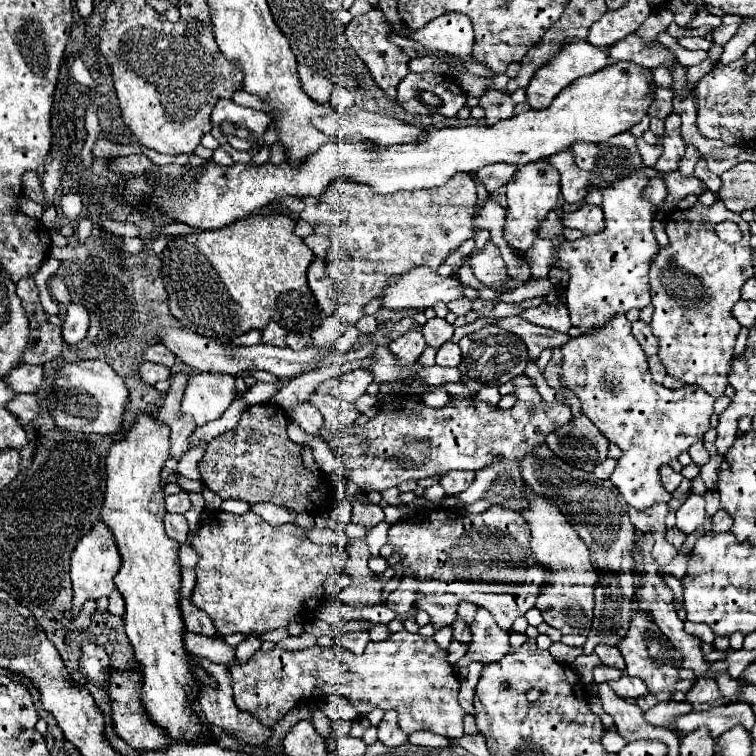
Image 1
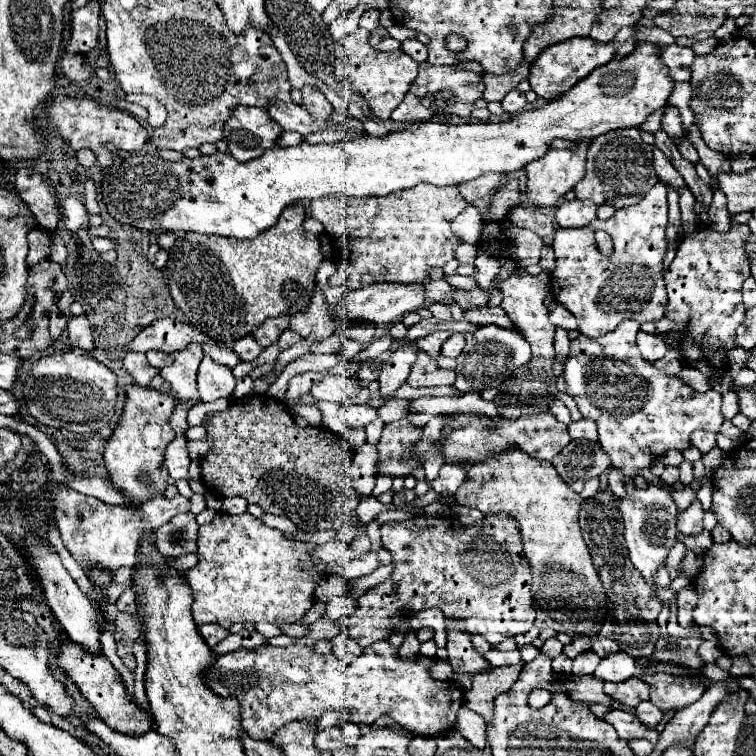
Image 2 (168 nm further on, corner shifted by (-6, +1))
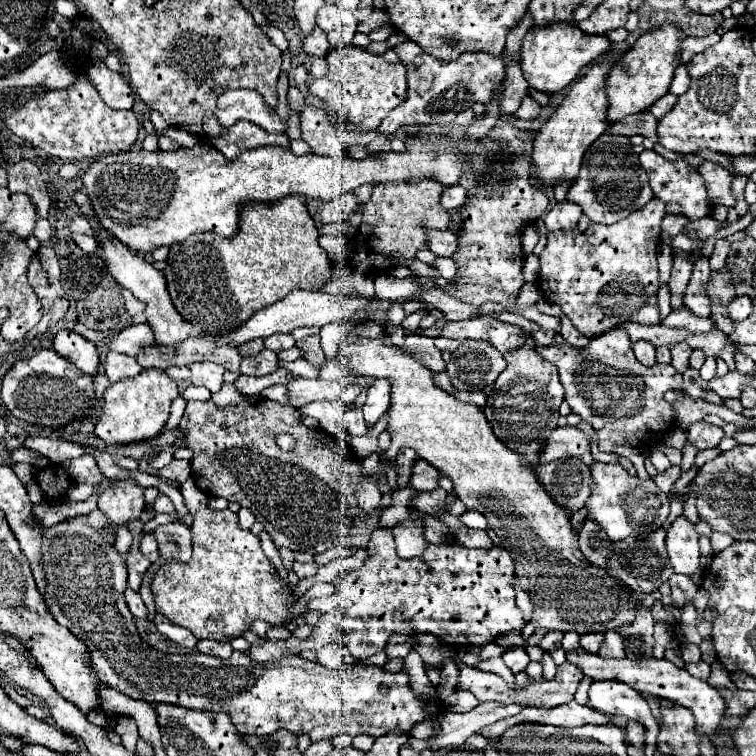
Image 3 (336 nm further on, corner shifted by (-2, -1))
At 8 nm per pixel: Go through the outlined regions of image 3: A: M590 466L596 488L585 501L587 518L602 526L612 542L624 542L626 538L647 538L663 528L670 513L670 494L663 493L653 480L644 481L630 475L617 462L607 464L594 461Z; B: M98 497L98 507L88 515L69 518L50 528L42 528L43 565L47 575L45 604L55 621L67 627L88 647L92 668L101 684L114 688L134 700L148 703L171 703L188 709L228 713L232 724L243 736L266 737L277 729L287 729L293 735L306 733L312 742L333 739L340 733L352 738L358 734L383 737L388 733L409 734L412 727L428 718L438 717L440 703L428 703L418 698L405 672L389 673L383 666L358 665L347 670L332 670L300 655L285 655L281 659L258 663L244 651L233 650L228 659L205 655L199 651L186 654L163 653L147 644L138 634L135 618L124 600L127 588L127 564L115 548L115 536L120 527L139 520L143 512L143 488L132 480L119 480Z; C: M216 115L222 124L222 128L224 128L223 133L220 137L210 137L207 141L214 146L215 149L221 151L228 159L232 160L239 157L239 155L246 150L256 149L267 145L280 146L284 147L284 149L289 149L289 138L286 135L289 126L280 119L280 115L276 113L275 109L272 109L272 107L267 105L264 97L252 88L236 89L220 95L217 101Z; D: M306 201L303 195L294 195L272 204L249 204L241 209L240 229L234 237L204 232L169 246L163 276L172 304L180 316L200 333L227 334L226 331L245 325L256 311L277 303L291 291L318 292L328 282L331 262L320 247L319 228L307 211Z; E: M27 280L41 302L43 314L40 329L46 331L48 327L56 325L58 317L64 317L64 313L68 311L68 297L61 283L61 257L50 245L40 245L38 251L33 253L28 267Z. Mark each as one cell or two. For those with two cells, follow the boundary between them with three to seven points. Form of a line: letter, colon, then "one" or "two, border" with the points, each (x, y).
A: one
B: two, border (97, 509), (104, 515), (105, 520), (98, 534), (106, 541), (113, 541)
C: two, border (224, 129), (236, 120), (242, 119), (254, 122), (269, 132), (285, 135)
D: one
E: one

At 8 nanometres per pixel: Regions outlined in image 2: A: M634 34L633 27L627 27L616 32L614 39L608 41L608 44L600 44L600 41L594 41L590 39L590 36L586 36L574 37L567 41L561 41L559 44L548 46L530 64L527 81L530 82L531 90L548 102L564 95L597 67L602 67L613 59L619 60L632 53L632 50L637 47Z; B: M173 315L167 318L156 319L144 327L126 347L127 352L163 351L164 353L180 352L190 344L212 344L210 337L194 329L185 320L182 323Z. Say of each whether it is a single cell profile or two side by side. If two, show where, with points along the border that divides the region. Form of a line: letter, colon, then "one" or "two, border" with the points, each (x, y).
A: one
B: one

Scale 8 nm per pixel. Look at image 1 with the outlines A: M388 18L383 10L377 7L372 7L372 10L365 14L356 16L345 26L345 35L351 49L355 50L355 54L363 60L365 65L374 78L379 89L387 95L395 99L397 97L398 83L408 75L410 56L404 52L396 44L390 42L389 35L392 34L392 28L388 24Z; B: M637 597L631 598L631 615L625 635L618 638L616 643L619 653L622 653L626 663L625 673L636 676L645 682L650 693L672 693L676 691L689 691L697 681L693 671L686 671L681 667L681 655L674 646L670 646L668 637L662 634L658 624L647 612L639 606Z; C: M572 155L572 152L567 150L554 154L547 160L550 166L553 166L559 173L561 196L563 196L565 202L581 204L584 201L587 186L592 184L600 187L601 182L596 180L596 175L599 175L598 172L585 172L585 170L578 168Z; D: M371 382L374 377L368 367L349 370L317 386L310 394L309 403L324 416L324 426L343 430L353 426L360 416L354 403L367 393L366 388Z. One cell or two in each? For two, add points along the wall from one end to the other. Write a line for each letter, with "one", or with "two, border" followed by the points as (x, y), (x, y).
A: one
B: one
C: one
D: two, border (316, 391), (337, 395), (353, 403)

